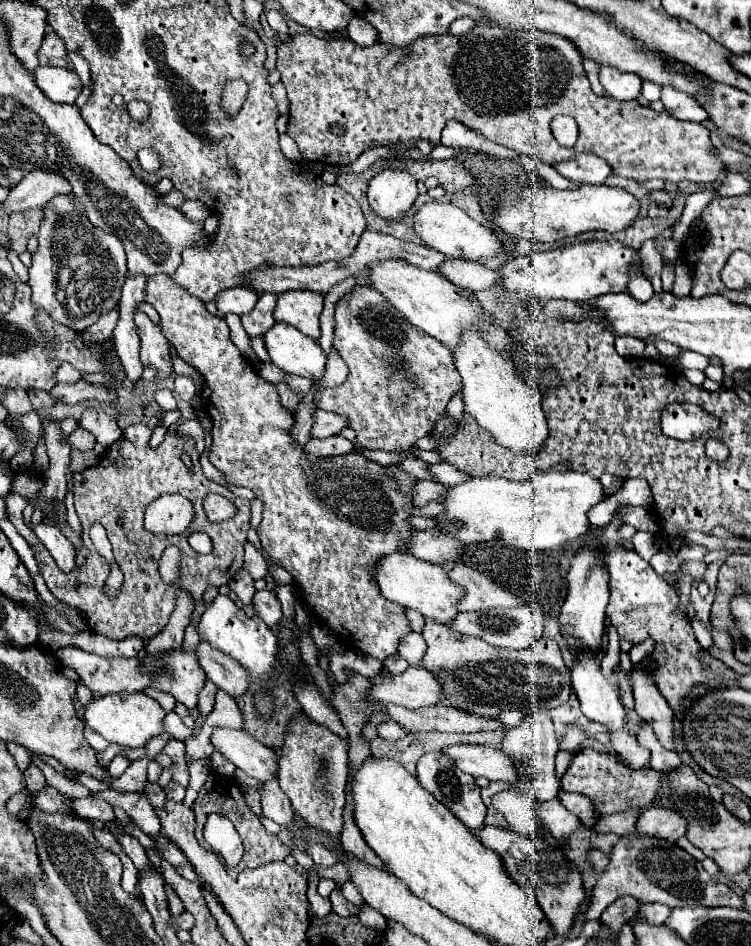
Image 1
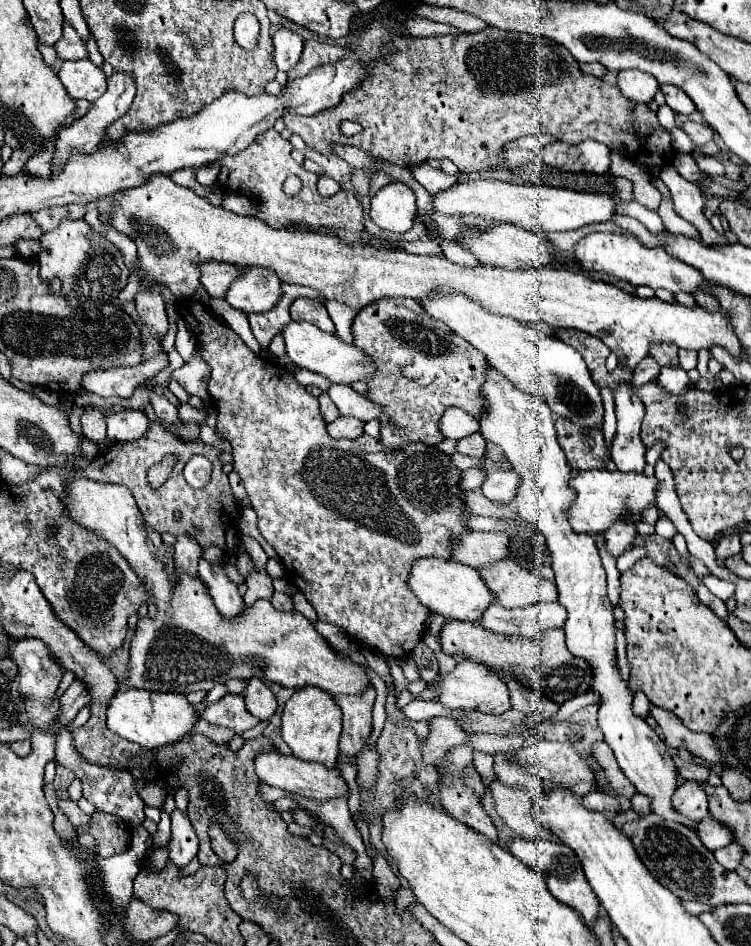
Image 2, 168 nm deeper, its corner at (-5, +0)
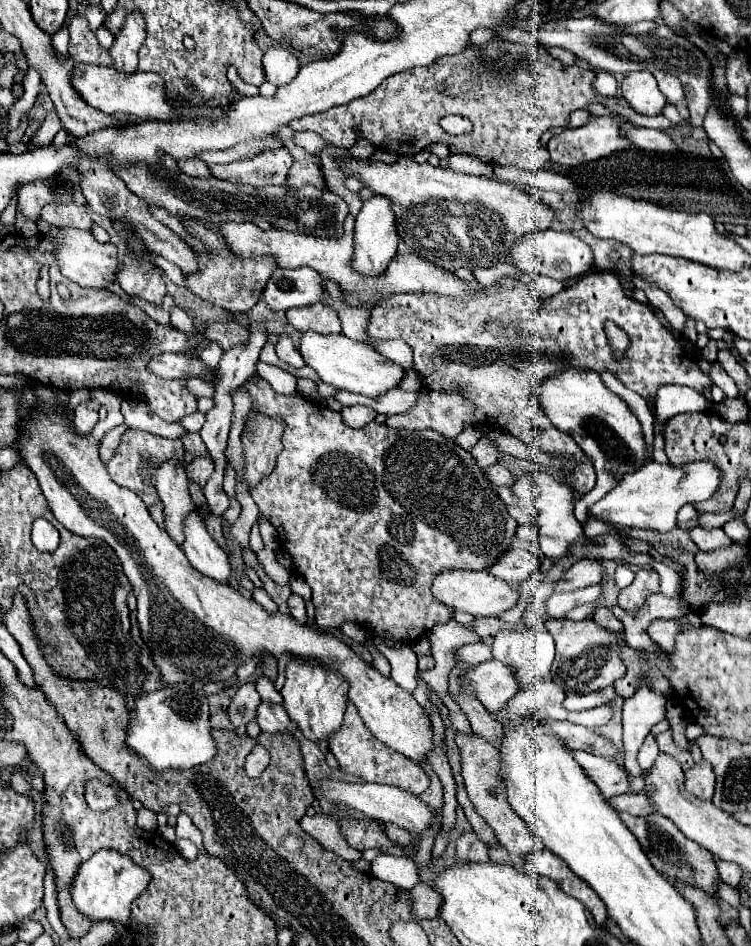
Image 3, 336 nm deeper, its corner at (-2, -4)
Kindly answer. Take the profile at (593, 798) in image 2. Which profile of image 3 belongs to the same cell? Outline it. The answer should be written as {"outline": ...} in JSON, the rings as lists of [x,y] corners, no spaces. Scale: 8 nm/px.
{"outline":[[[639,792],[639,794],[625,794],[625,796],[617,796],[611,800],[611,806],[617,810],[617,812],[629,812],[629,814],[635,814],[635,816],[649,816],[653,812],[657,812],[651,804],[651,800]]]}

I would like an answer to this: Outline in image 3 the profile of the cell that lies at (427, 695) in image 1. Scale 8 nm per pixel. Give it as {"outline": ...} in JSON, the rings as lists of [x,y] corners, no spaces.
{"outline":[[[487,660],[477,664],[469,672],[471,686],[475,688],[477,698],[489,712],[499,712],[517,692],[519,680],[511,666],[499,660]]]}

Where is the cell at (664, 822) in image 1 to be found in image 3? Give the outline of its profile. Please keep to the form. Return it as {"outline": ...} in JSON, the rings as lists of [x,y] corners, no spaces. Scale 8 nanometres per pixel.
{"outline":[[[707,760],[695,762],[685,772],[685,786],[687,790],[691,790],[691,794],[699,794],[699,798],[713,798],[713,788],[715,788],[713,766]]]}

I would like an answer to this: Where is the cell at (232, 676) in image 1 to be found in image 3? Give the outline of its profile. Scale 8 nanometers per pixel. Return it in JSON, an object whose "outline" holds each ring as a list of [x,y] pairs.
{"outline":[[[265,700],[257,710],[257,724],[261,726],[263,732],[271,732],[271,734],[289,734],[297,730],[297,724],[289,718],[283,706],[269,704]]]}

